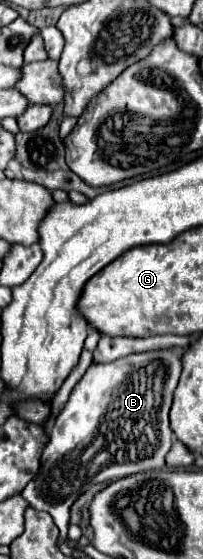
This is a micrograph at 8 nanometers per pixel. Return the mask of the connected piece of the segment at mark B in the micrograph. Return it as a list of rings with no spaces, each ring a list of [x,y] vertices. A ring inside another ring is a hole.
[[[175,347],[163,351],[135,353],[111,363],[91,363],[85,375],[73,387],[63,411],[49,427],[49,443],[41,453],[39,473],[29,481],[29,485],[21,493],[29,503],[29,507],[45,511],[53,517],[63,537],[67,537],[69,507],[81,493],[85,493],[97,483],[121,479],[139,471],[165,467],[165,455],[173,445],[173,431],[169,427],[169,409],[173,391],[181,375],[181,355],[183,351]]]

